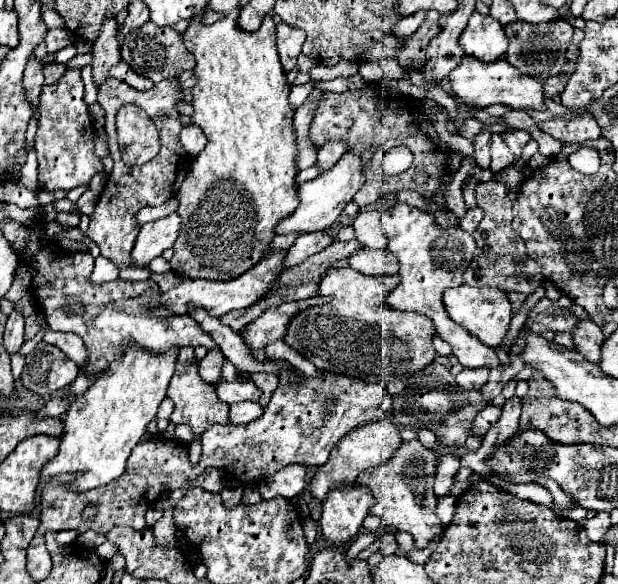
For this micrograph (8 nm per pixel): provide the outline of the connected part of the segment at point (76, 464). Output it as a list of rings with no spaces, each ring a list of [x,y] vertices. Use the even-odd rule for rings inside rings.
[[[129,346],[121,358],[113,360],[109,364],[107,372],[103,372],[103,376],[99,376],[83,396],[77,396],[73,400],[71,408],[67,410],[65,422],[63,422],[65,432],[61,438],[59,454],[55,456],[55,460],[51,460],[43,468],[41,478],[49,480],[49,478],[55,478],[59,474],[73,472],[73,474],[77,474],[77,478],[71,484],[71,490],[79,490],[79,492],[109,484],[111,480],[119,478],[125,470],[125,462],[127,462],[131,450],[141,442],[147,424],[157,416],[159,404],[167,398],[167,386],[169,386],[173,372],[175,372],[177,354],[179,354],[179,348],[169,348],[163,354],[155,354],[155,352],[147,352],[139,346]]]

